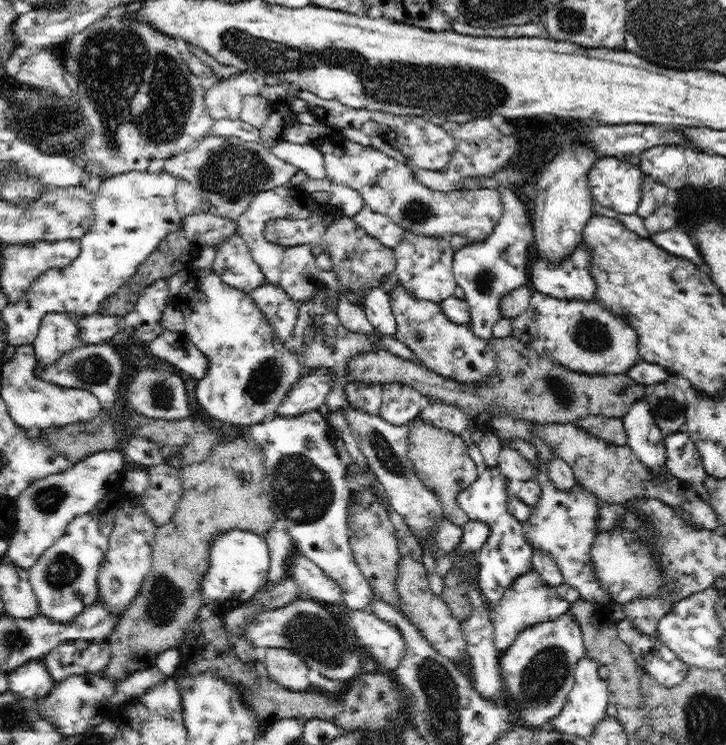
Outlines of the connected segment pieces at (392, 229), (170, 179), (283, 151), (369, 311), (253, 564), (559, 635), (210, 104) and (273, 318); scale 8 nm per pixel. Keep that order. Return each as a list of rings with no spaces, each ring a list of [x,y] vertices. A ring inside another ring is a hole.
[[[366,204],[351,219],[369,236],[388,248],[393,249],[404,238],[405,229],[398,226],[389,216],[374,212]]]
[[[147,170],[104,178],[93,200],[93,224],[79,238],[80,254],[70,266],[61,270],[50,268],[40,274],[18,302],[8,303],[2,309],[2,318],[7,326],[7,344],[16,347],[31,345],[45,314],[91,315],[97,312],[105,298],[124,287],[135,276],[138,265],[157,249],[162,239],[181,228],[184,216],[177,210],[175,199],[178,180],[166,171],[150,173]],[[100,206],[106,206],[106,210]]]
[[[280,141],[268,150],[288,164],[294,165],[314,179],[322,179],[325,174],[325,158],[312,144],[294,144]]]
[[[382,286],[364,289],[363,305],[366,318],[372,326],[382,334],[395,336],[396,319],[389,304],[389,295]]]
[[[233,529],[219,535],[210,543],[209,564],[202,576],[201,593],[204,608],[209,614],[223,615],[230,609],[246,603],[269,575],[269,548],[263,536],[251,531]]]
[[[571,613],[553,621],[525,628],[499,658],[501,676],[508,696],[516,700],[518,716],[524,724],[540,728],[561,712],[575,683],[575,672],[581,658],[586,657],[581,627]]]
[[[246,72],[240,73],[238,75],[231,75],[228,78],[221,78],[217,84],[208,84],[204,88],[205,94],[205,105],[208,111],[208,115],[214,120],[236,120],[239,118],[241,109],[243,108],[243,98],[244,96],[258,95],[260,88],[263,88],[265,83],[262,81],[262,76],[260,73],[256,72]]]
[[[270,283],[254,288],[250,292],[250,297],[270,321],[278,341],[288,344],[291,340],[291,332],[297,323],[299,311],[292,297],[284,292],[284,289]]]

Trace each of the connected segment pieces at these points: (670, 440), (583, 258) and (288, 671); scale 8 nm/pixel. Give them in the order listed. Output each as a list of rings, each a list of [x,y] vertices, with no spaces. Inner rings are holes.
[[[683,429],[665,435],[665,446],[668,471],[684,483],[687,482],[704,502],[709,502],[708,490],[704,486],[707,474],[694,441]]]
[[[583,243],[578,244],[573,253],[565,258],[565,261],[558,261],[551,264],[546,257],[537,256],[532,252],[531,266],[529,268],[529,282],[533,290],[548,294],[559,299],[574,299],[589,301],[595,298],[597,289],[594,277],[590,273],[590,249],[586,249]]]
[[[267,648],[261,662],[262,672],[288,690],[302,692],[312,684],[309,666],[293,650]]]

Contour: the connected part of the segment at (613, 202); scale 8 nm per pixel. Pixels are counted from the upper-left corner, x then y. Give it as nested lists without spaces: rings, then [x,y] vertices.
[[[601,157],[587,176],[594,200],[618,214],[634,214],[641,201],[646,175],[629,159]]]

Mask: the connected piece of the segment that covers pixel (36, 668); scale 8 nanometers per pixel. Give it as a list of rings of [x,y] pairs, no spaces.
[[[32,660],[7,674],[9,689],[26,698],[42,699],[55,686],[44,660]]]

